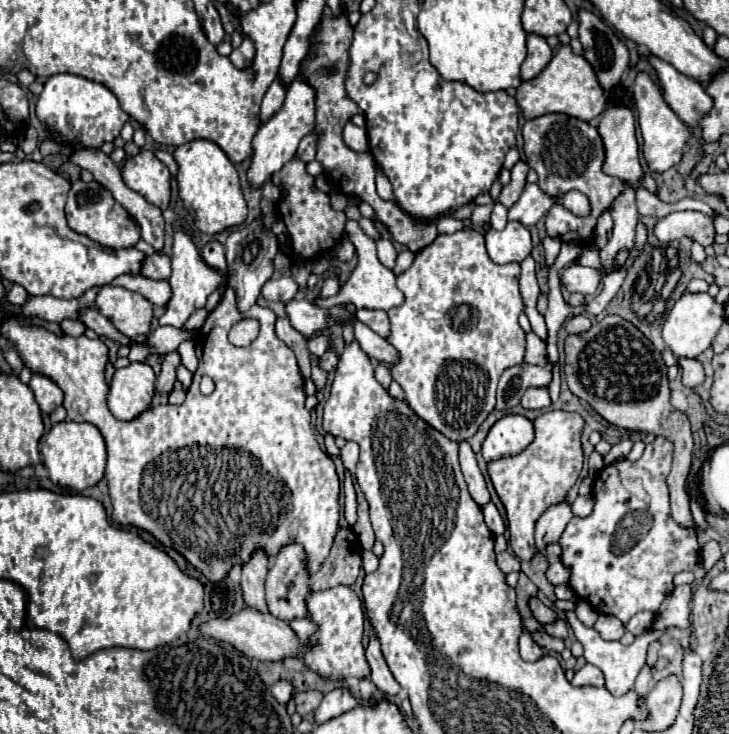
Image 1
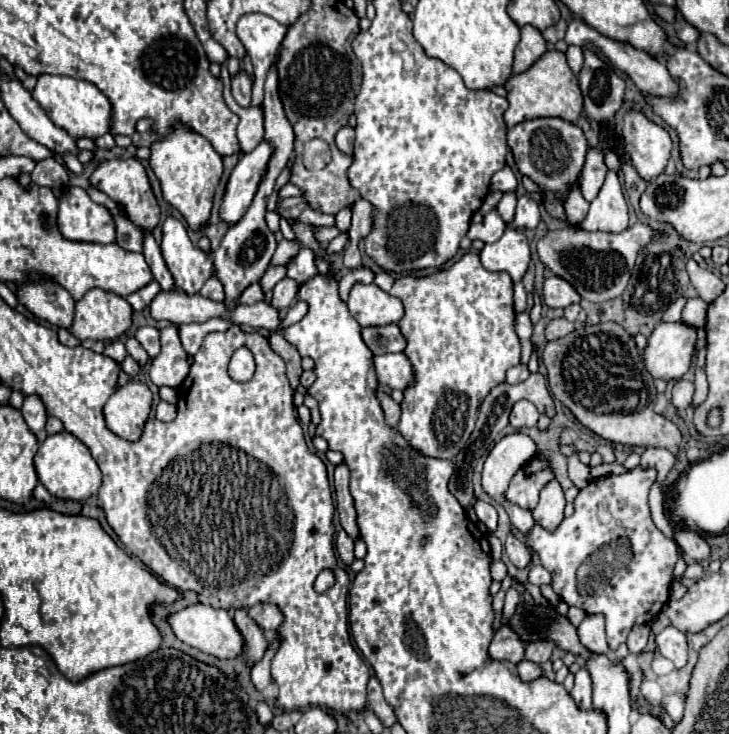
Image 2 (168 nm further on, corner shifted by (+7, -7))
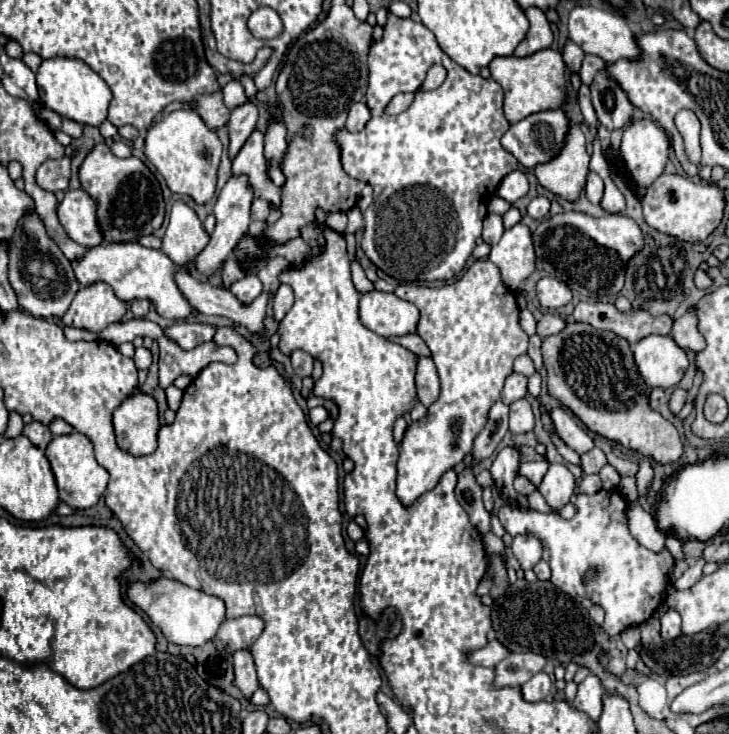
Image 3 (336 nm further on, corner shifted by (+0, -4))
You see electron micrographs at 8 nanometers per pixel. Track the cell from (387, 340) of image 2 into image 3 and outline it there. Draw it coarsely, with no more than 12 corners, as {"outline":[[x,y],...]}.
{"outline":[[417,333],[389,337],[415,355],[429,355],[425,341]]}

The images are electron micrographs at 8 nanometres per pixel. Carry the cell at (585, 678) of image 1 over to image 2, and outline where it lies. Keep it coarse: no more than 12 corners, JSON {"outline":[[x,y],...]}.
{"outline":[[586,668],[576,672],[570,696],[580,710],[592,706],[592,680]]}

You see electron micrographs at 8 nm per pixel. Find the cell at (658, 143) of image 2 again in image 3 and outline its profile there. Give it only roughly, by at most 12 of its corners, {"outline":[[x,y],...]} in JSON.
{"outline":[[651,119],[631,121],[621,157],[639,189],[669,161],[671,141]]}

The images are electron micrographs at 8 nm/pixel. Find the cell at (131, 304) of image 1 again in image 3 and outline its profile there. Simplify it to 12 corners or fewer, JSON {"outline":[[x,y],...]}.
{"outline":[[105,283],[81,287],[63,323],[93,333],[117,323],[127,305]]}

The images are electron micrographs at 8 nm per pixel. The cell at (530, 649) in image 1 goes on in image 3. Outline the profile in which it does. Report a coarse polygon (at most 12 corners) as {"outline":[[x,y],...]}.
{"outline":[[539,671],[521,687],[527,701],[551,695],[553,683]]}

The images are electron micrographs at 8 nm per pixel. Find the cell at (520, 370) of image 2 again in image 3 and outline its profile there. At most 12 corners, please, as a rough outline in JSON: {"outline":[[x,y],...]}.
{"outline":[[511,373],[501,401],[513,403],[527,395],[527,377]]}

